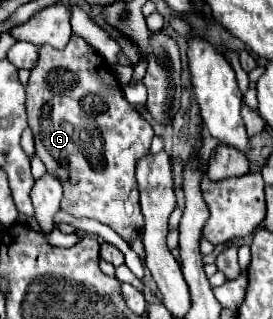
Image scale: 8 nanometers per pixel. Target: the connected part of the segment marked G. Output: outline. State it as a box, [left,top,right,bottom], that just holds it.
[25,35,153,241]

